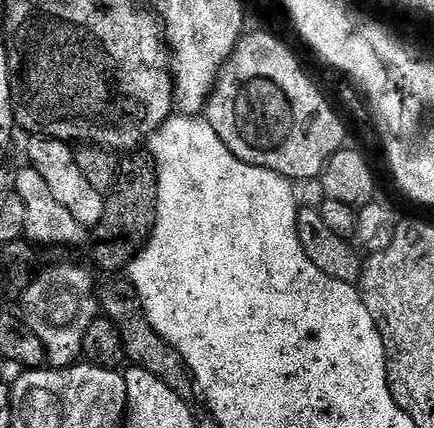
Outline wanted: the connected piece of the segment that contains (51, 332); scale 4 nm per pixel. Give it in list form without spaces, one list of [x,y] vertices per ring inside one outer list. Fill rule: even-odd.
[[[55,266],[52,270],[40,269],[24,292],[21,301],[21,317],[45,344],[48,363],[62,368],[80,361],[87,330],[95,322],[101,310],[101,302],[95,299],[95,282],[87,270],[79,266]]]

